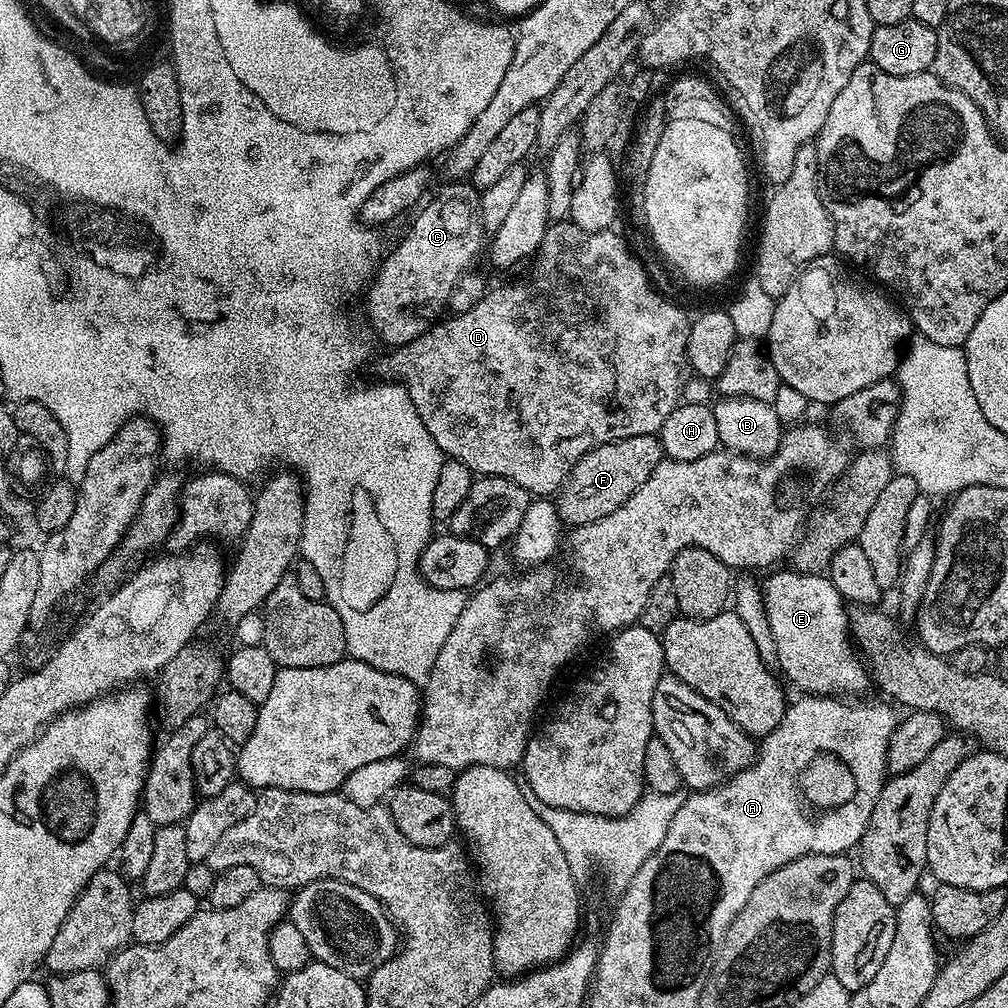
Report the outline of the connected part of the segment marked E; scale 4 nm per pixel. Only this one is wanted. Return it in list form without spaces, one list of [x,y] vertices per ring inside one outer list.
[[[773,571],[768,581],[763,581],[766,618],[770,618],[770,634],[778,645],[778,668],[789,685],[801,688],[801,693],[809,696],[835,696],[837,698],[856,698],[870,688],[870,672],[865,661],[854,647],[851,632],[848,631],[848,608],[846,601],[834,590],[827,575],[815,572]]]

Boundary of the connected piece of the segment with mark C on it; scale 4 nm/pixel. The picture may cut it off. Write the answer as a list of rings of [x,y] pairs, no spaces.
[[[452,182],[445,192],[440,192],[412,220],[412,229],[396,244],[392,253],[379,261],[378,267],[366,289],[368,296],[368,320],[372,323],[371,331],[381,336],[388,346],[408,344],[418,338],[438,318],[445,315],[448,300],[456,284],[464,273],[473,267],[476,255],[486,248],[486,233],[480,222],[480,197],[477,189],[468,182]]]

